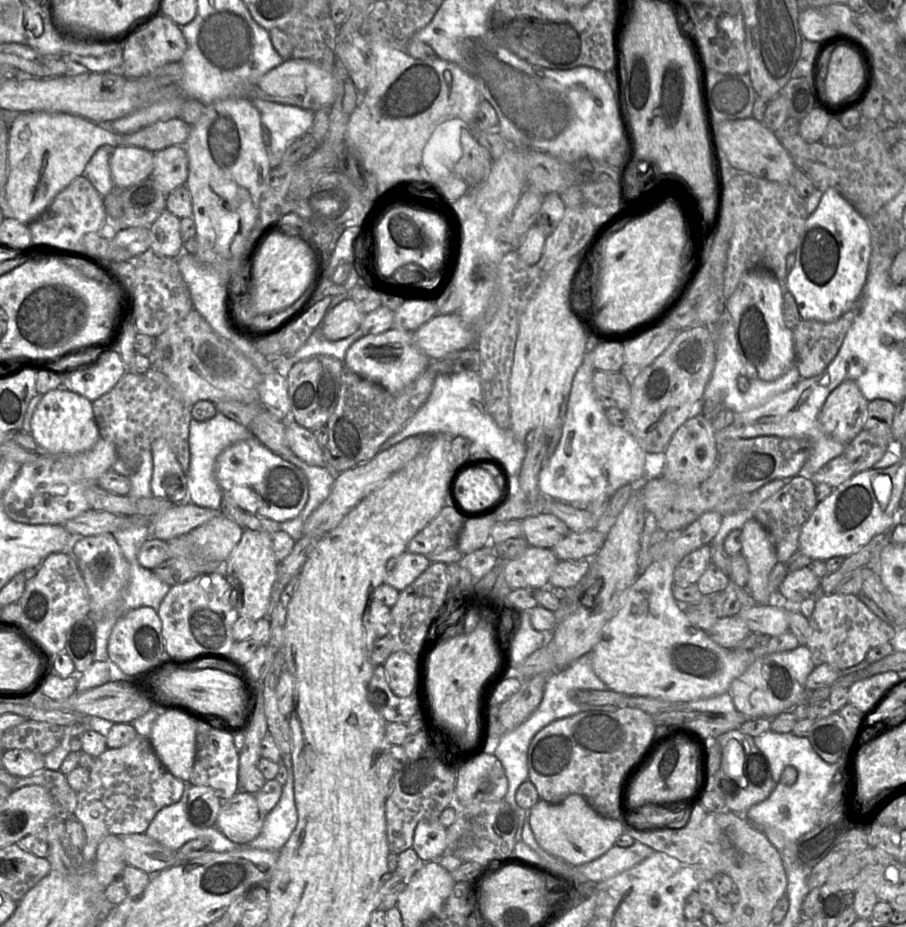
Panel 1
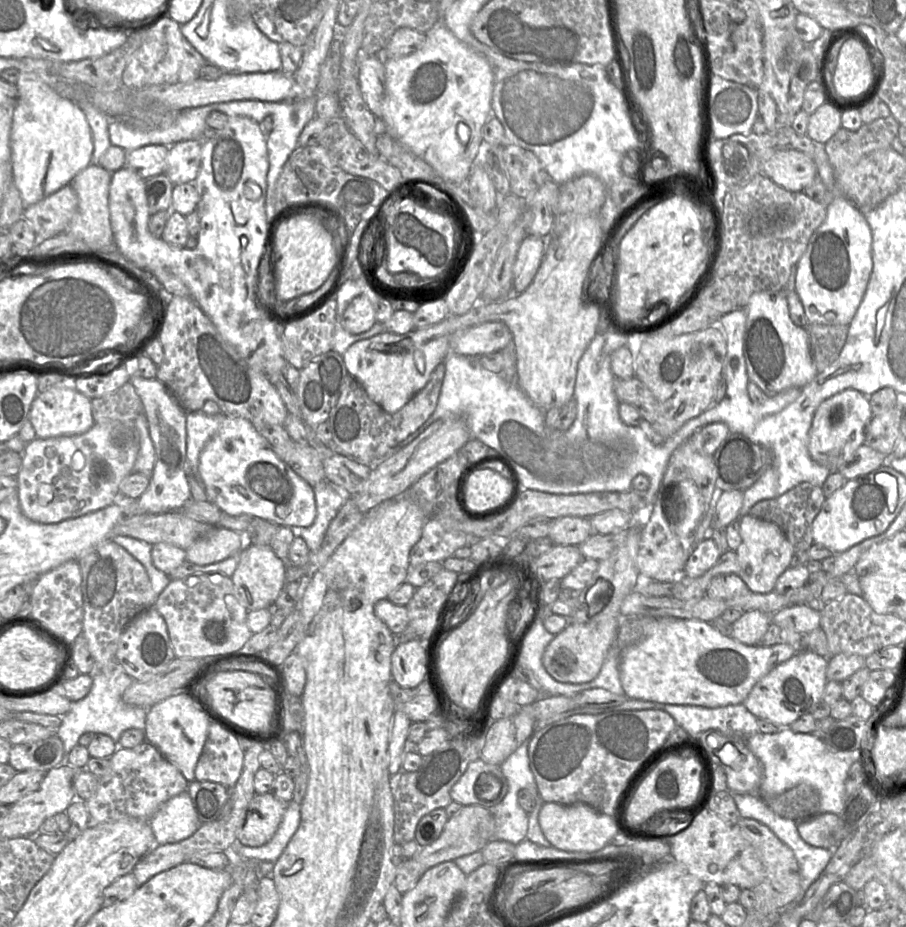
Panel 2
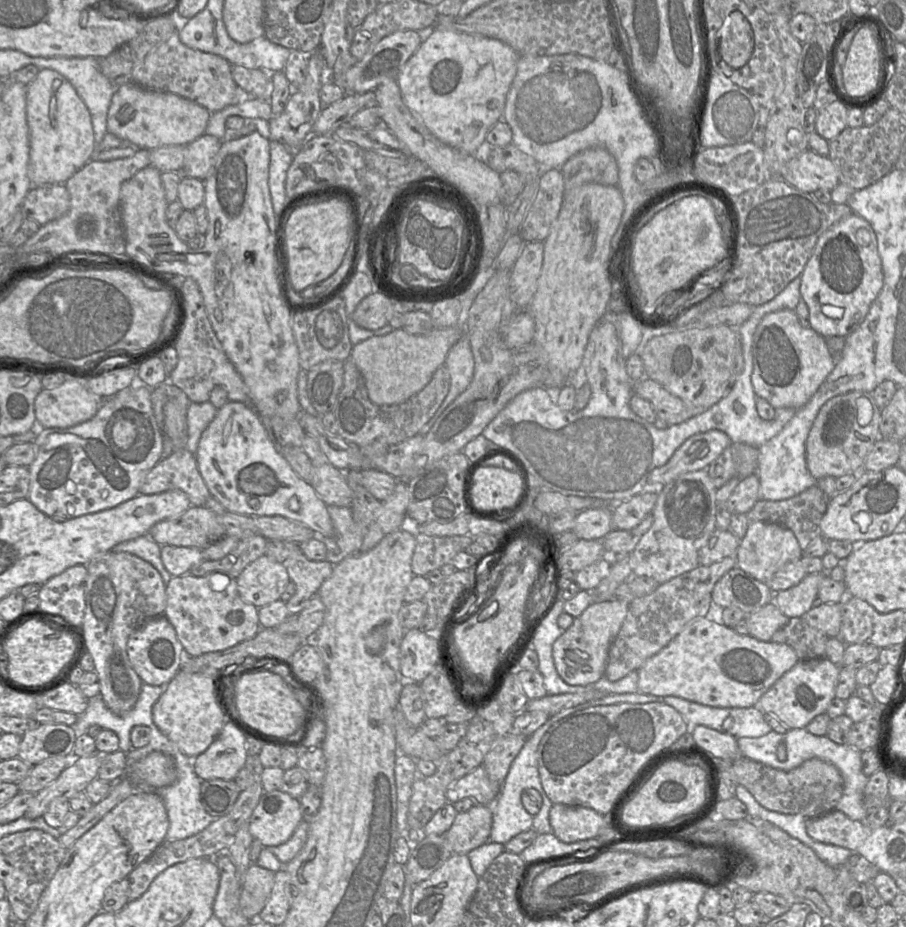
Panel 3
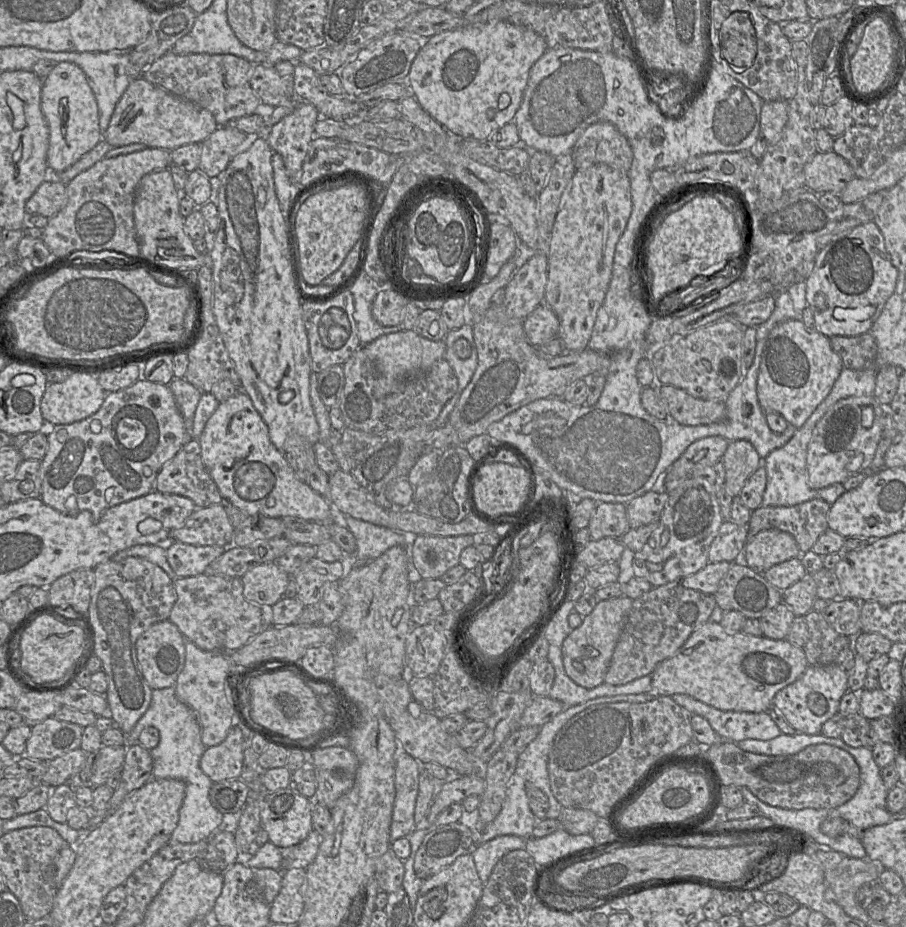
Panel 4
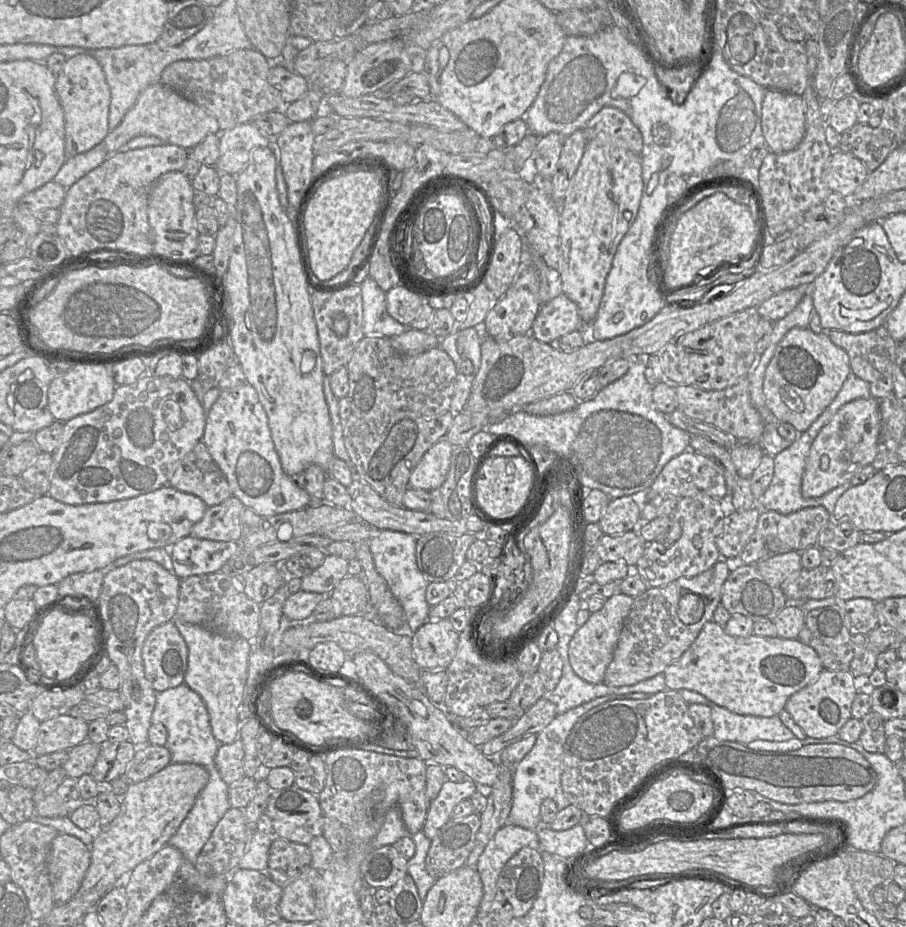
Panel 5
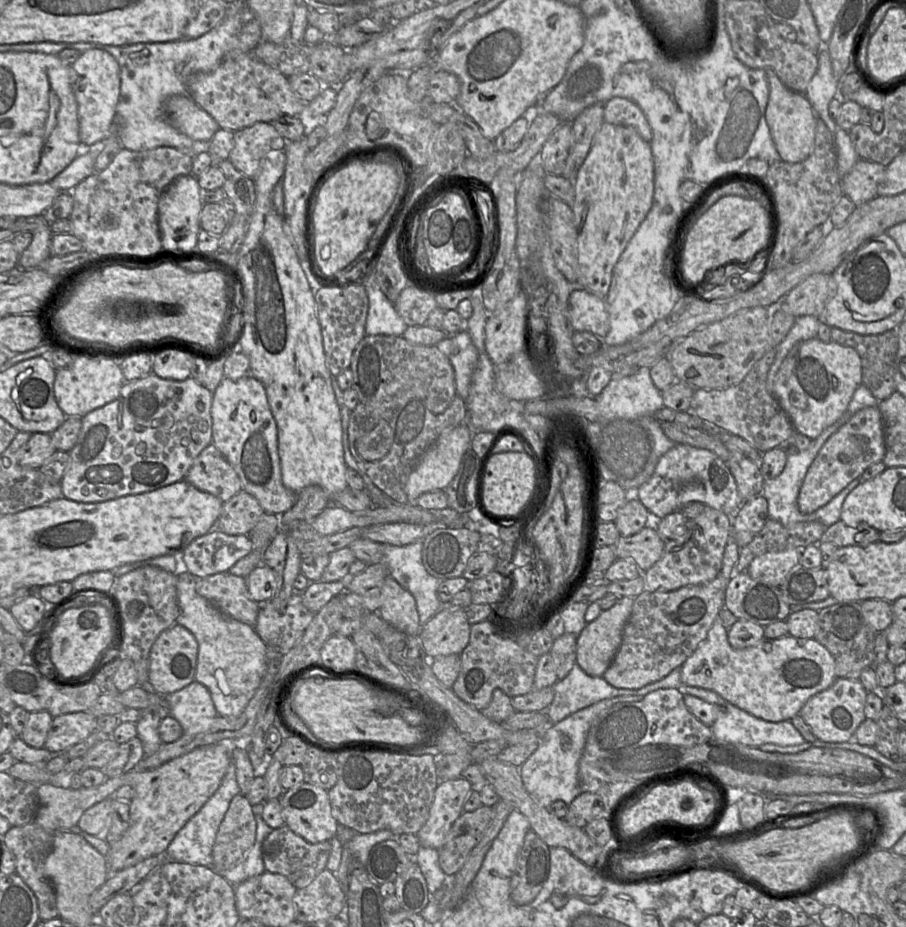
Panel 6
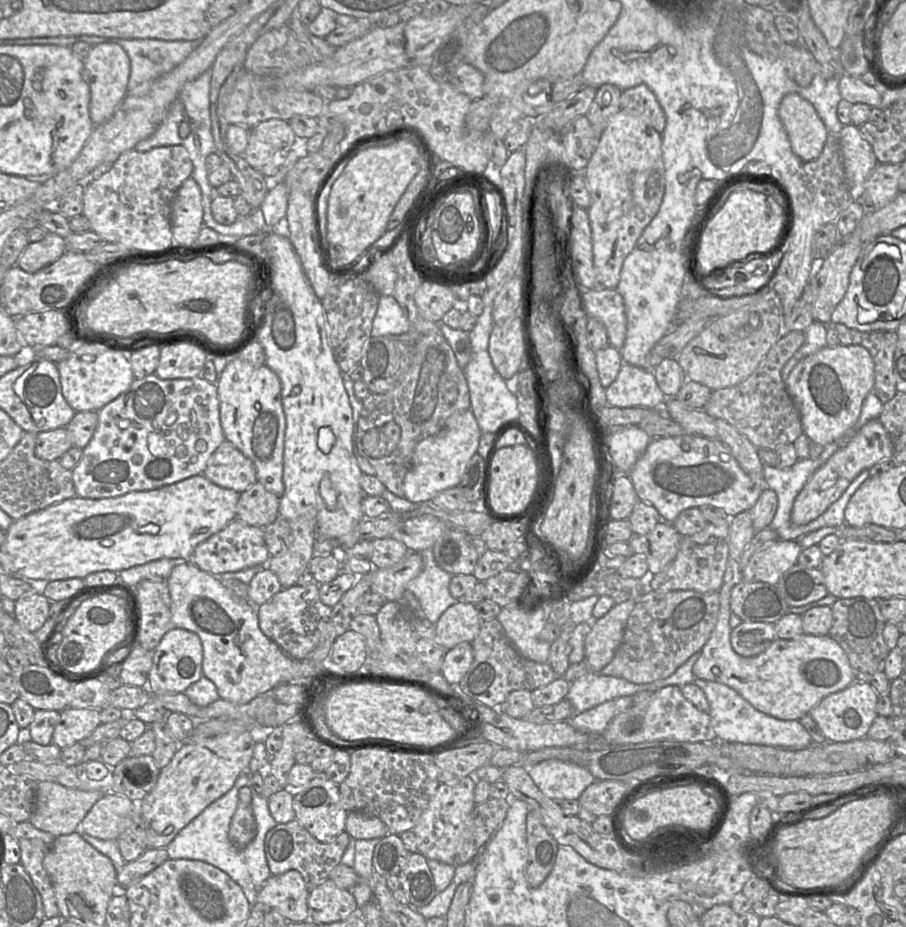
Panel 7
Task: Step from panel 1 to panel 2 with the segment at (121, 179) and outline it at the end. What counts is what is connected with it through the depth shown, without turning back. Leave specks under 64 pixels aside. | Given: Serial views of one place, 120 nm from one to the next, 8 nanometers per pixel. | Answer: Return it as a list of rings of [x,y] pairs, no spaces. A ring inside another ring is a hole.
[[[146,145],[127,152],[124,167],[136,171],[144,179],[165,174],[169,147]]]

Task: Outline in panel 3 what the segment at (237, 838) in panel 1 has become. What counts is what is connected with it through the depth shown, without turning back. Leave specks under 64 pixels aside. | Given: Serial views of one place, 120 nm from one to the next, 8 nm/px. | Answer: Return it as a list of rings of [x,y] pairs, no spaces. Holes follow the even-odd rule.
[[[275,790],[263,793],[248,821],[248,828],[263,847],[273,847],[285,843],[302,820],[299,800]]]

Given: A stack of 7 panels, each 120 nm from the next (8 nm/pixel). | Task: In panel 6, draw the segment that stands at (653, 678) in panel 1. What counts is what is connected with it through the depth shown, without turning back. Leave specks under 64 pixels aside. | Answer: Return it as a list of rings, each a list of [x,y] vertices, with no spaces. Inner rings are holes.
[[[718,615],[707,636],[681,666],[681,681],[715,691],[740,709],[767,721],[791,720],[799,714],[805,702],[813,695],[829,688],[837,676],[831,653],[814,638],[801,639],[786,635],[777,639],[762,639],[758,644],[744,649],[734,649],[728,641],[727,631]]]

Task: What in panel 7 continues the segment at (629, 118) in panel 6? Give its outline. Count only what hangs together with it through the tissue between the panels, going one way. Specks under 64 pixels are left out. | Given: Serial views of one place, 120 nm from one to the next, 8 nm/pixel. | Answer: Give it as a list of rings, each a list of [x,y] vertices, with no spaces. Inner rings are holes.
[[[645,84],[623,90],[620,97],[620,108],[637,111],[661,134],[666,127],[665,113],[655,94]]]

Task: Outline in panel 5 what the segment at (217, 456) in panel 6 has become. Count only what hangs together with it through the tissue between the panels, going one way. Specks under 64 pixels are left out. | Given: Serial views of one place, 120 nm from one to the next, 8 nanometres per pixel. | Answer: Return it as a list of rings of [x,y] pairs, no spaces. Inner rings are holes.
[[[202,440],[179,462],[168,485],[201,498],[207,507],[232,496],[226,476]]]

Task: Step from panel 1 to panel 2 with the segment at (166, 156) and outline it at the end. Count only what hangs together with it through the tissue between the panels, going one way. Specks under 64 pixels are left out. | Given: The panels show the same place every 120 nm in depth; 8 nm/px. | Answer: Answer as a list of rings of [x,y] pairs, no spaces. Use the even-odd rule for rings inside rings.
[[[186,140],[169,147],[165,175],[174,184],[193,183],[201,165],[202,140]]]

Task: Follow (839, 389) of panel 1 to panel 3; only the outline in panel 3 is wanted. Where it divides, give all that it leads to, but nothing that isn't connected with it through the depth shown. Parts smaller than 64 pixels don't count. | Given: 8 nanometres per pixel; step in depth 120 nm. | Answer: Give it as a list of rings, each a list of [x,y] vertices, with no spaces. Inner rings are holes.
[[[853,391],[828,400],[821,407],[806,439],[805,456],[810,474],[819,480],[826,476],[858,475],[864,471],[866,457],[881,437],[880,422],[881,408],[870,392]],[[862,397],[868,399],[873,408],[872,420],[866,426],[860,426],[857,421],[857,400]]]

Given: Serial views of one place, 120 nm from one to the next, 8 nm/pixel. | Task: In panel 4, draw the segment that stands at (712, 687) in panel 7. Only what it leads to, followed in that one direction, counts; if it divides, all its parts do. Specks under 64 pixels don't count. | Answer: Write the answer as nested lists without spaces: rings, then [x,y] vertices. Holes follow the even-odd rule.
[[[677,693],[671,697],[689,714],[706,718],[724,740],[733,742],[745,739],[770,740],[782,734],[766,711],[721,710],[687,694]]]

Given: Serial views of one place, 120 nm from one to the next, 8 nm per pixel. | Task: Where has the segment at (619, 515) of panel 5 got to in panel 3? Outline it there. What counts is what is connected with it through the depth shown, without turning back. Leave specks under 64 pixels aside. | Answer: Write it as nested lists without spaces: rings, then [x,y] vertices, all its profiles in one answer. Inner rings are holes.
[[[601,506],[576,515],[573,531],[578,539],[602,540],[612,530],[612,510]]]

